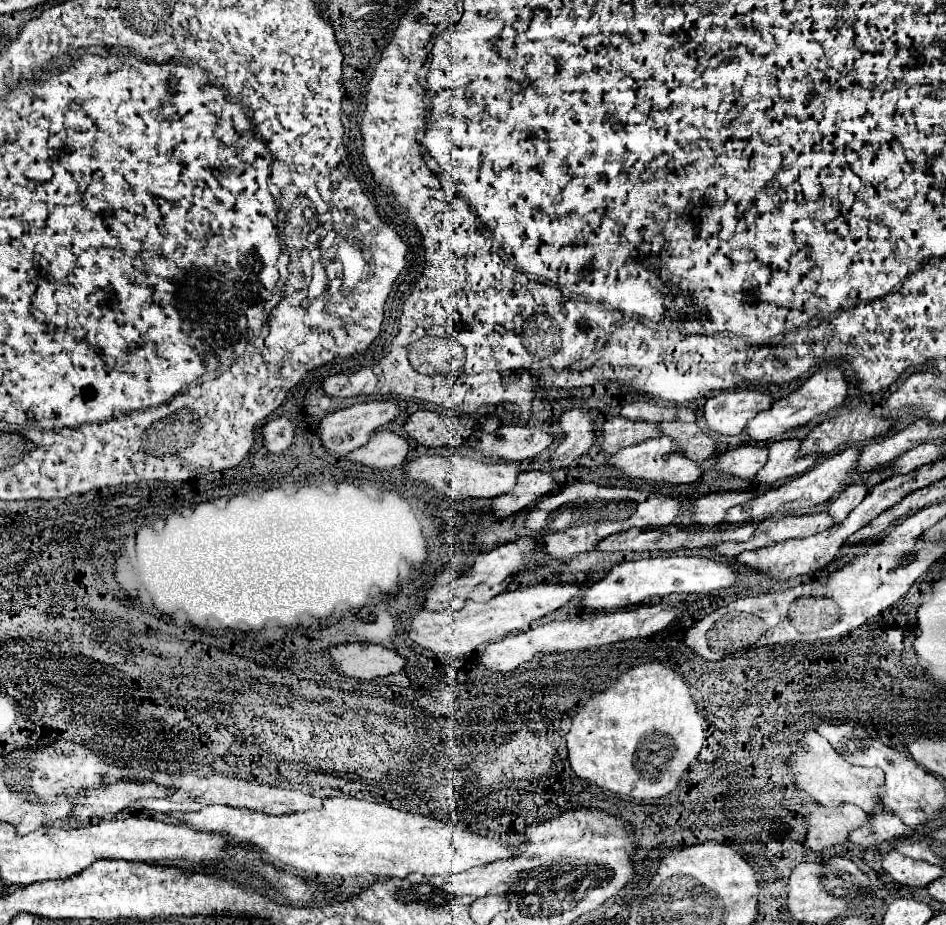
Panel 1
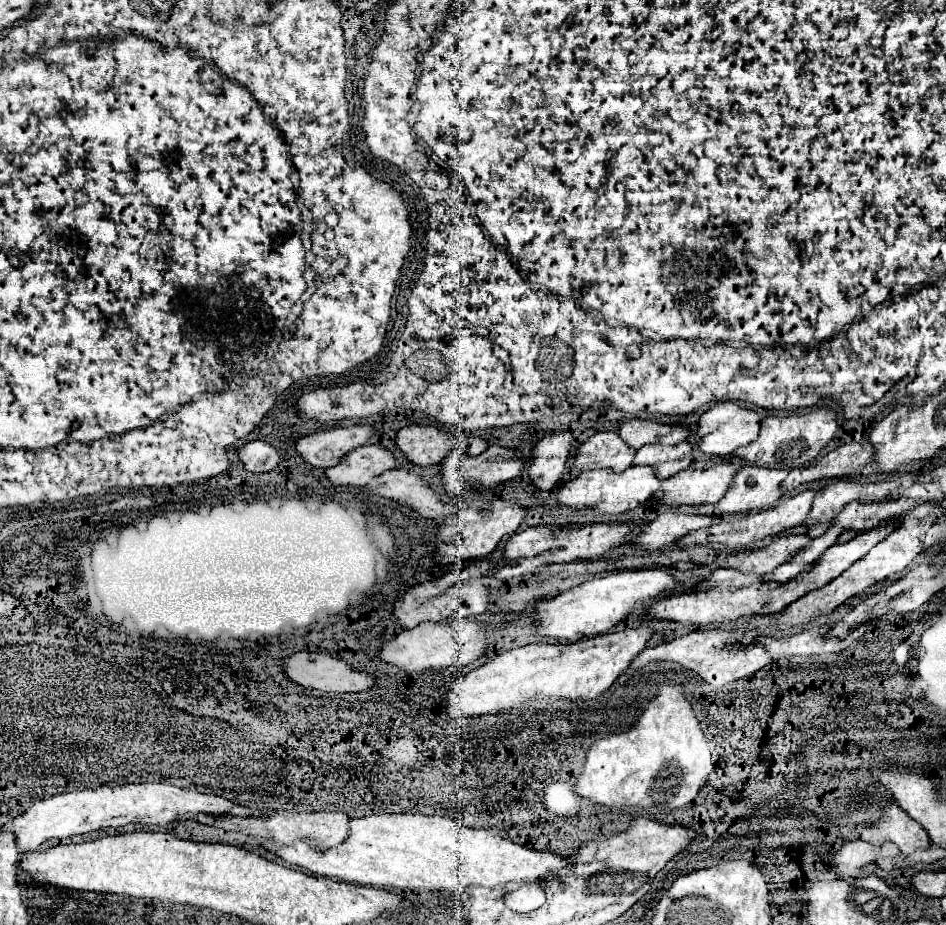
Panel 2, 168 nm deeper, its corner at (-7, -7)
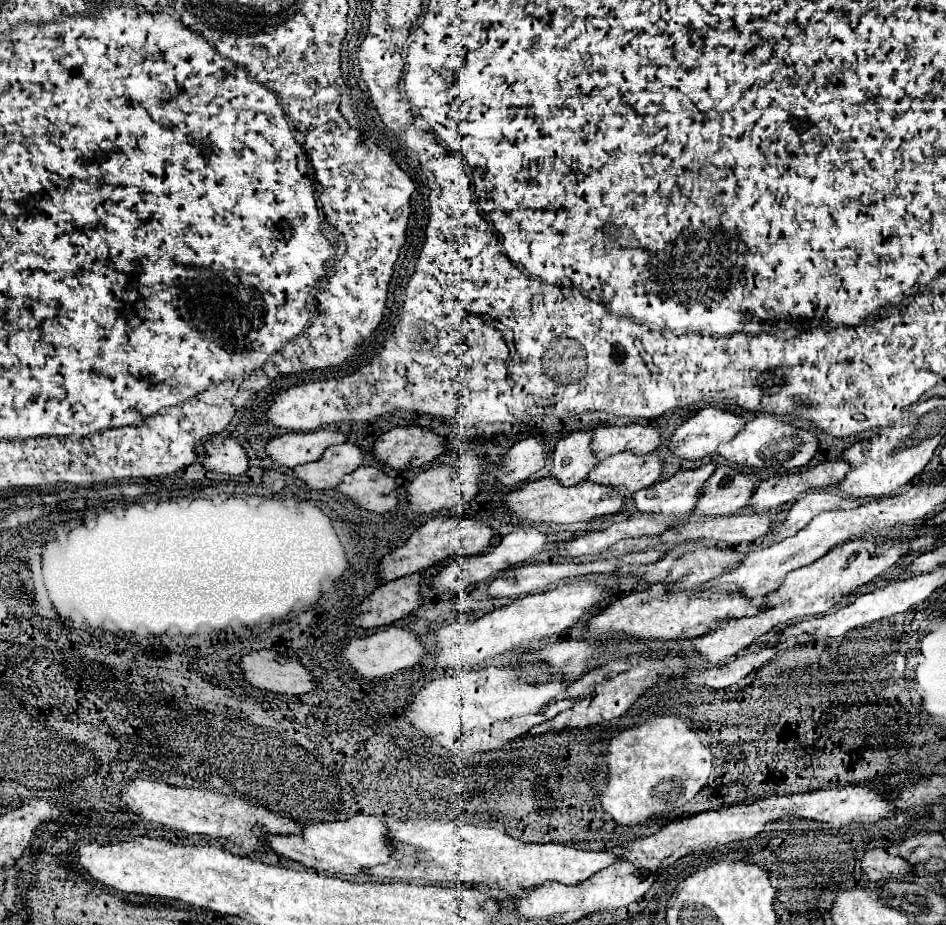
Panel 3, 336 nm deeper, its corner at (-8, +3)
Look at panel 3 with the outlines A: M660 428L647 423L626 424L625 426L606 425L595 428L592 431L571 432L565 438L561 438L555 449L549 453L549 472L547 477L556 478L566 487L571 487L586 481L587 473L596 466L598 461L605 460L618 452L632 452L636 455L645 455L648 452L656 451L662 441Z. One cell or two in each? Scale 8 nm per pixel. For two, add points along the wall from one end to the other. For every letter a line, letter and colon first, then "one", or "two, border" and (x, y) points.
A: two, border (592, 431), (591, 451), (597, 461)

